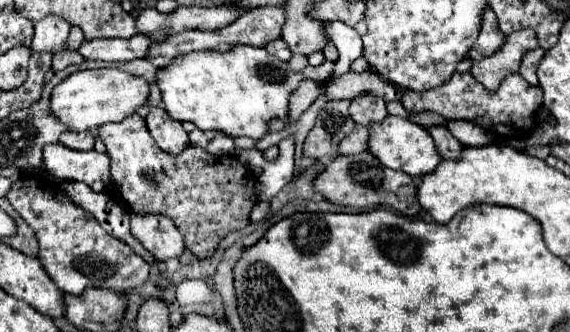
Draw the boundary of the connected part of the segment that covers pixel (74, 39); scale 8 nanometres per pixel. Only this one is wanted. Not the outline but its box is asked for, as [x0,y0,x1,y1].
[66,27,84,50]

